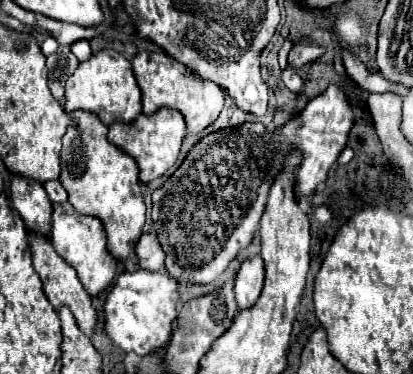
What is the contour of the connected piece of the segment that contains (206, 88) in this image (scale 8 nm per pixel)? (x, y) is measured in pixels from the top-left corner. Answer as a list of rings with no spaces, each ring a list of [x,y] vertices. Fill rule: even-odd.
[[[139,52],[131,62],[133,62],[133,74],[135,74],[141,94],[143,94],[143,98],[141,98],[143,114],[153,114],[159,108],[179,110],[187,124],[187,136],[199,134],[209,124],[213,124],[217,120],[217,116],[221,114],[225,92],[217,84],[199,78],[187,66],[179,64],[171,56],[167,56],[167,54],[153,56],[153,52]]]

